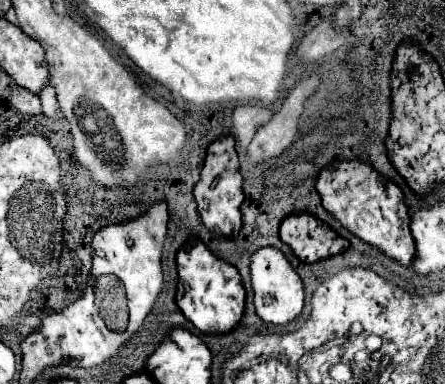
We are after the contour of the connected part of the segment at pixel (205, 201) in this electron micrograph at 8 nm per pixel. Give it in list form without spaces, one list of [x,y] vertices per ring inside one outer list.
[[[225,137],[209,145],[205,165],[201,171],[201,179],[195,185],[195,201],[197,201],[197,211],[201,215],[201,221],[209,231],[213,233],[223,233],[225,237],[237,237],[241,233],[241,203],[243,203],[243,191],[241,191],[243,179],[239,175],[239,159],[235,153],[235,141],[233,137]]]

